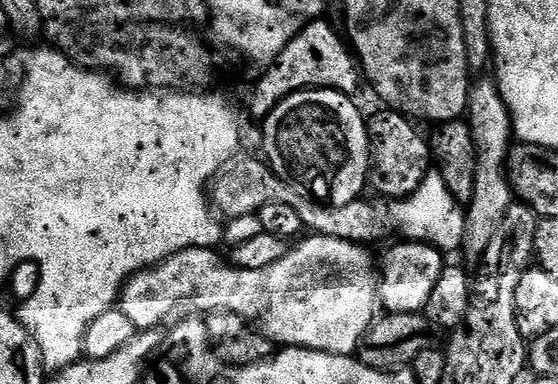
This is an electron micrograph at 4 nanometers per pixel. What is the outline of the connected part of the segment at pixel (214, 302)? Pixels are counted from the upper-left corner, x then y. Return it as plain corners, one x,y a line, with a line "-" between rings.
315,233
307,237
289,249
282,261
274,261
266,269
242,269
220,263
211,247
182,249
182,253
174,253
155,267
133,275
121,290
118,310
134,321
137,332
164,325
160,323
175,313
179,303
192,306
196,313
267,313
294,325
296,332
305,335
305,340
318,351
352,355
378,307
374,259
368,256
369,248
359,243

